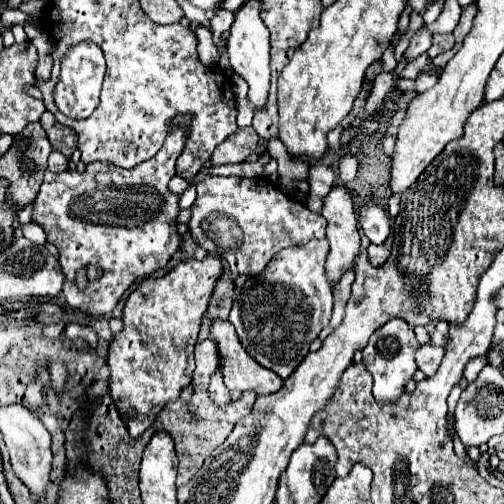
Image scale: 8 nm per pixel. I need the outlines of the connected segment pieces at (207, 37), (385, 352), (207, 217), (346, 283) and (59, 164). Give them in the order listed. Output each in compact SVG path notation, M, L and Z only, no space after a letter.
M198 26L196 28L196 36L198 36L198 54L200 54L200 62L204 66L214 66L220 58L218 54L218 46L212 40L212 34L206 26Z
M398 318L388 320L382 328L378 328L370 336L370 342L362 350L362 356L364 356L362 360L364 360L366 370L374 376L374 398L380 404L396 400L404 394L406 380L412 380L414 372L418 370L416 362L414 362L414 352L418 348L420 348L420 344L418 344L412 328L404 320L398 320Z
M208 176L196 184L196 202L192 204L192 218L188 220L188 230L198 246L202 246L210 256L218 256L228 262L228 270L232 274L248 274L258 276L274 254L288 246L306 244L312 238L326 236L326 220L306 208L302 202L294 202L278 186L268 182L262 176L256 178L238 178L238 176Z
M350 270L350 274L342 274L342 278L338 280L338 286L332 286L332 292L334 292L334 314L330 318L330 326L336 328L340 322L342 322L342 316L344 316L344 306L350 298L350 286L354 282L354 272Z
M52 152L48 158L48 170L64 172L68 168L68 158L62 152Z

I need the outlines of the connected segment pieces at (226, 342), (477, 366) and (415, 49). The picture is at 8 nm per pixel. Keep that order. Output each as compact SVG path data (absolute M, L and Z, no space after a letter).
M216 320L212 324L212 338L218 344L222 378L228 388L240 392L254 390L256 396L266 396L284 384L278 374L260 366L240 344L234 326L228 320Z
M486 356L472 358L472 360L466 364L466 368L464 368L464 378L466 378L468 382L474 382L474 378L478 376L478 372L480 372L484 366L486 366Z
M418 30L414 36L412 36L412 40L410 40L410 46L406 48L406 52L404 52L404 56L406 56L406 60L414 60L414 58L418 58L420 54L424 54L428 48L430 48L430 44L432 44L432 34L428 32L428 30Z

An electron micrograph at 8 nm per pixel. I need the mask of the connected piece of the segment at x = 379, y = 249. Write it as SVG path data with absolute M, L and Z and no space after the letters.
M371 243L367 249L367 253L370 264L374 267L379 267L386 262L391 251L384 244L375 245Z

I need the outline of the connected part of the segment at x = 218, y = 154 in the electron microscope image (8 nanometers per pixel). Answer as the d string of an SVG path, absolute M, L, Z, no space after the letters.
M252 126L242 128L234 132L228 140L216 146L212 154L212 164L220 166L220 164L230 164L230 162L244 162L256 150L256 146L258 146L256 130Z

